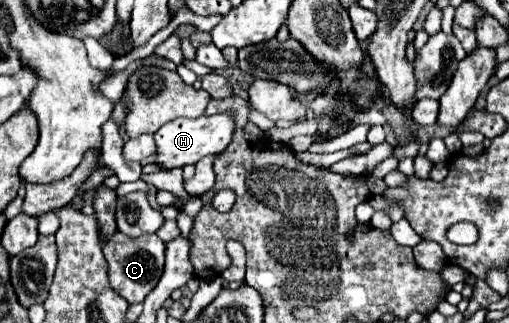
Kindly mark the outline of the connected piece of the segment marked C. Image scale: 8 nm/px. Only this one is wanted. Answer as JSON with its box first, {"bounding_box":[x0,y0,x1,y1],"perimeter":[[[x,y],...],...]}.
{"bounding_box":[103,232,165,304],"perimeter":[[[117,232],[109,242],[105,242],[103,254],[109,262],[111,288],[115,288],[115,292],[119,292],[129,304],[143,302],[145,296],[151,292],[151,288],[155,288],[155,284],[159,282],[159,276],[163,274],[165,244],[159,240],[157,234],[129,238]]]}

